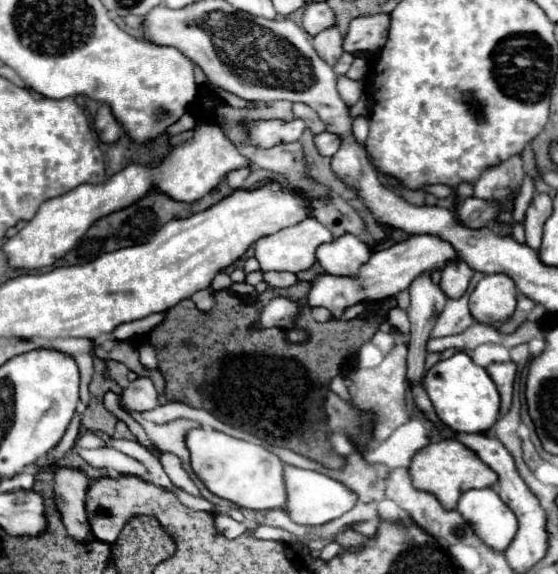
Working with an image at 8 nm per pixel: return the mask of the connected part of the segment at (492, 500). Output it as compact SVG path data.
M492 488L464 492L456 510L472 526L478 538L494 552L504 552L518 532L518 520L514 512Z

